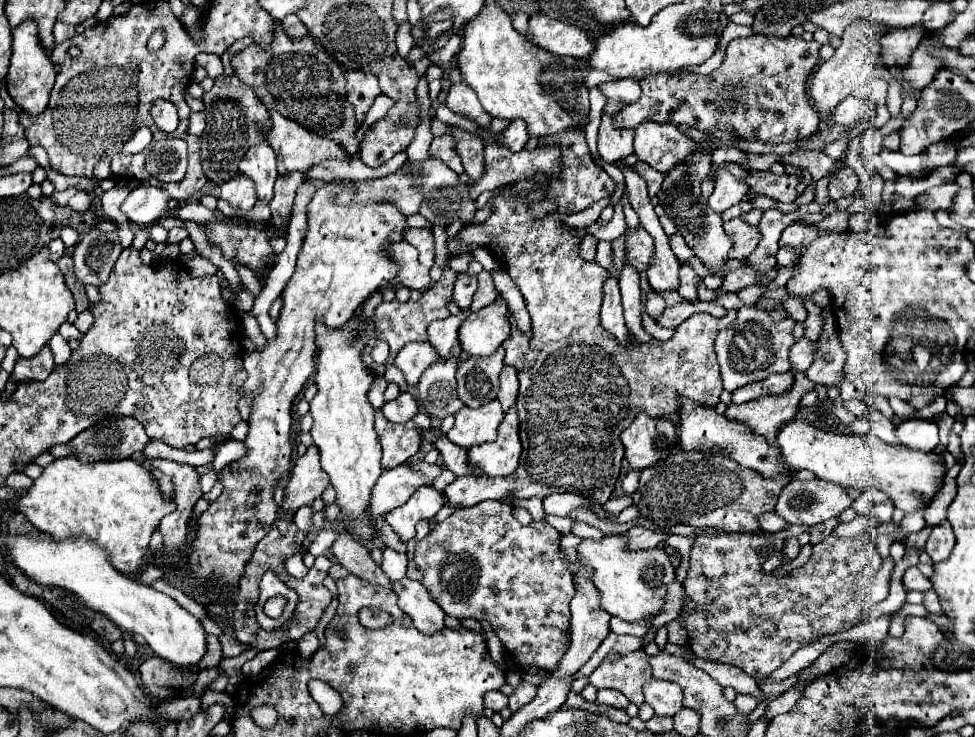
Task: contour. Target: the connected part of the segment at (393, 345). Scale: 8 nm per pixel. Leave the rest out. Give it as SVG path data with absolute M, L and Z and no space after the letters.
M446 268L442 278L432 286L428 288L422 298L418 302L400 302L398 300L394 301L383 301L375 311L376 314L376 326L378 326L378 338L386 340L389 345L389 358L387 360L387 365L376 364L370 356L370 350L364 350L362 352L362 360L368 368L372 368L374 374L382 376L386 372L386 367L394 364L394 358L400 349L408 342L424 342L426 340L426 326L432 322L432 320L440 320L440 318L448 318L450 312L448 312L448 304L452 300L452 288L454 288L454 282L456 282L456 272L452 268Z

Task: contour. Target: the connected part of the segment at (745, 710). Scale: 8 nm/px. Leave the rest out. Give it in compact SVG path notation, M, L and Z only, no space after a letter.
M738 694L736 696L736 700L734 700L734 704L736 704L736 710L740 712L740 714L750 714L756 706L758 706L758 698L756 696L752 696L752 694Z

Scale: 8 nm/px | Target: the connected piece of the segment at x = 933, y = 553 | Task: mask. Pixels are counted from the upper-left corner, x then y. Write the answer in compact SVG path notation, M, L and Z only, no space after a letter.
M944 520L942 524L932 528L932 534L926 542L926 552L928 556L936 562L944 562L944 558L948 558L948 554L952 552L954 546L954 534L952 534L952 526L948 520Z

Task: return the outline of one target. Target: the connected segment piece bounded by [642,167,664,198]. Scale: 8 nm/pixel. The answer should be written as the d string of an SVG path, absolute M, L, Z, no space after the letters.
M651 167L646 168L646 174L642 174L647 182L649 196L655 197L661 190L661 185L664 179L664 174L654 170Z

